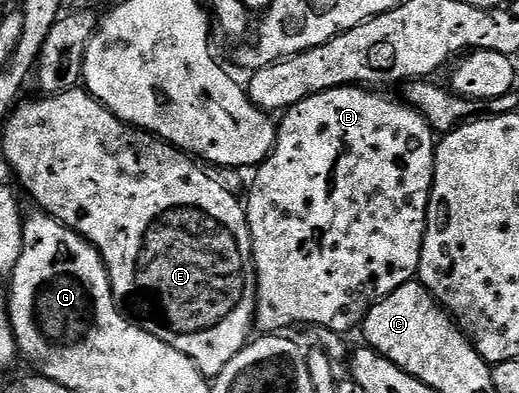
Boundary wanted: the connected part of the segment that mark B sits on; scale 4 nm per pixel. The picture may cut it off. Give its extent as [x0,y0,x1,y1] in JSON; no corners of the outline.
[244,86,436,334]

